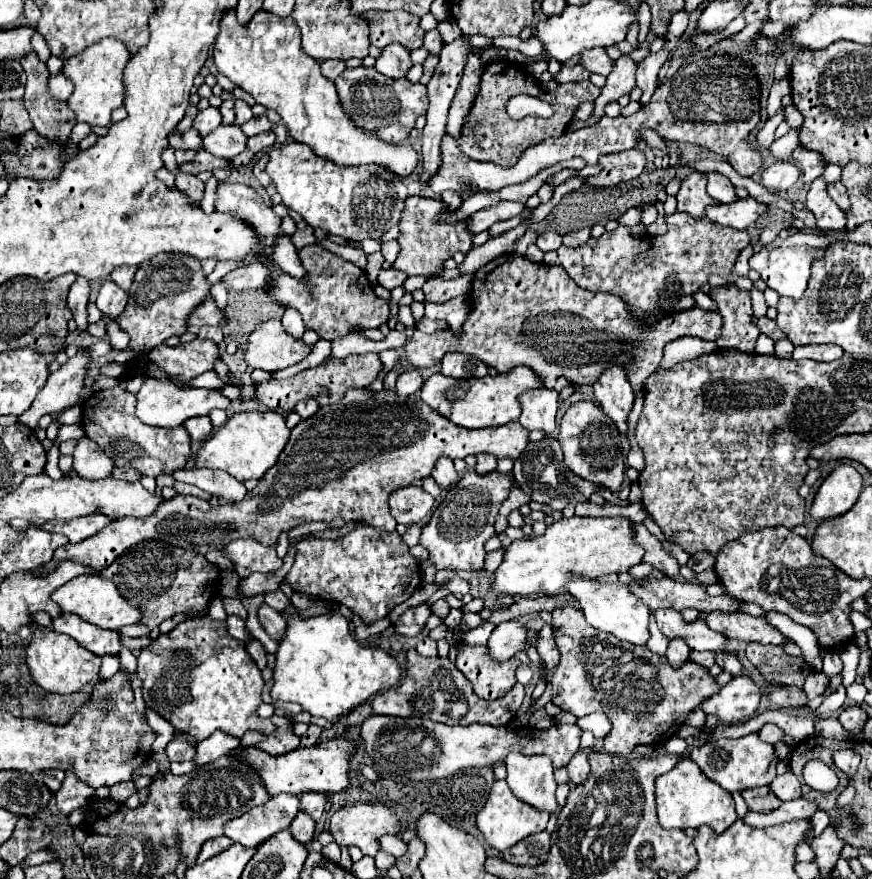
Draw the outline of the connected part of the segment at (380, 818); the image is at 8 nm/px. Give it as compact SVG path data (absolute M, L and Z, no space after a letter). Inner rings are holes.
M350 803L338 809L330 819L330 833L338 845L356 845L364 855L378 853L378 837L398 833L400 825L396 815L374 803Z

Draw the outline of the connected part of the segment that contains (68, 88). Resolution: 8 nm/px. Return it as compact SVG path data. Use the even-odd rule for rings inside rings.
M58 73L56 77L50 77L48 79L48 93L50 93L50 97L54 97L56 101L66 101L68 97L70 97L70 93L72 93L72 83L62 75L62 73Z

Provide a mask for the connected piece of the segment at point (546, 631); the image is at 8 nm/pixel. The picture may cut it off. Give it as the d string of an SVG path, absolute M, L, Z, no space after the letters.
M544 624L539 632L536 649L549 669L546 680L550 683L552 675L554 674L560 660L560 653L555 643L553 628L550 625Z

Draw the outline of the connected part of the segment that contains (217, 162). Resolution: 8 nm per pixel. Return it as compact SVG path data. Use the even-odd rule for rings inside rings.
M198 151L196 157L190 163L180 165L182 171L198 175L200 171L216 171L216 169L230 169L230 161L226 159L218 159L214 155L210 155L208 151Z

